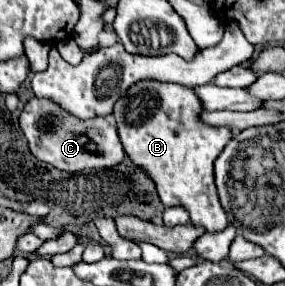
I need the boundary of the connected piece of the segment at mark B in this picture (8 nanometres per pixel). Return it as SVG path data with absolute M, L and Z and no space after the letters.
M140 81L132 85L114 105L124 151L134 165L142 167L154 179L162 203L166 207L184 205L192 225L204 227L206 233L218 233L228 227L228 219L218 201L212 165L232 139L232 131L228 127L204 125L198 119L200 111L202 105L192 89L158 81Z

